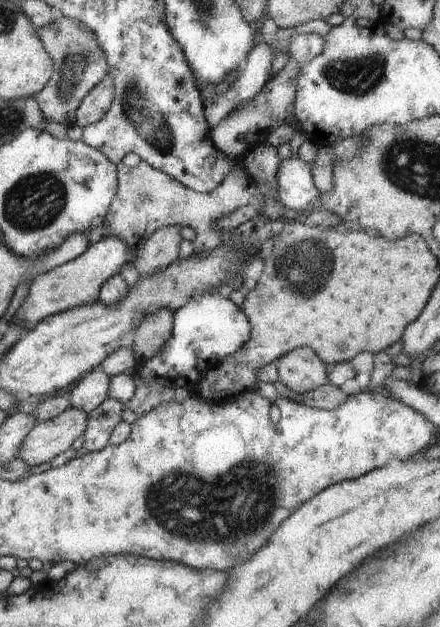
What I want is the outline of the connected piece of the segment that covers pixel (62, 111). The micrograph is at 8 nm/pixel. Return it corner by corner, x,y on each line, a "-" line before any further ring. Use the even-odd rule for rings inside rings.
67,17
38,29
37,34
53,61
53,74
42,91
33,98
47,122
54,121
70,127
74,125
75,113
82,100
104,79
104,76
107,76
105,55
93,33
81,23

